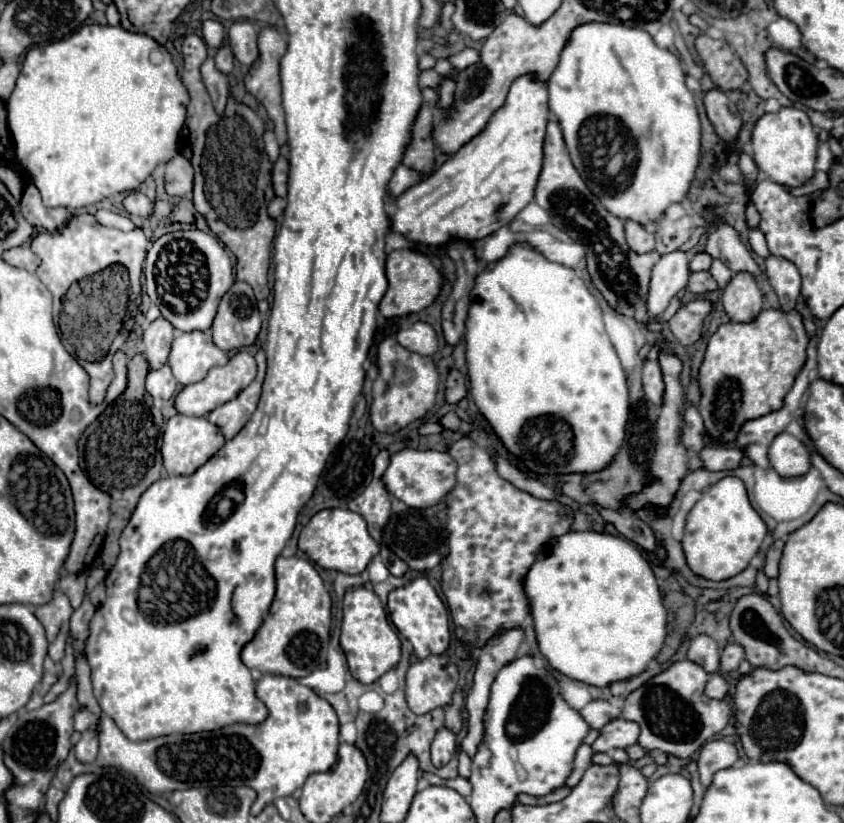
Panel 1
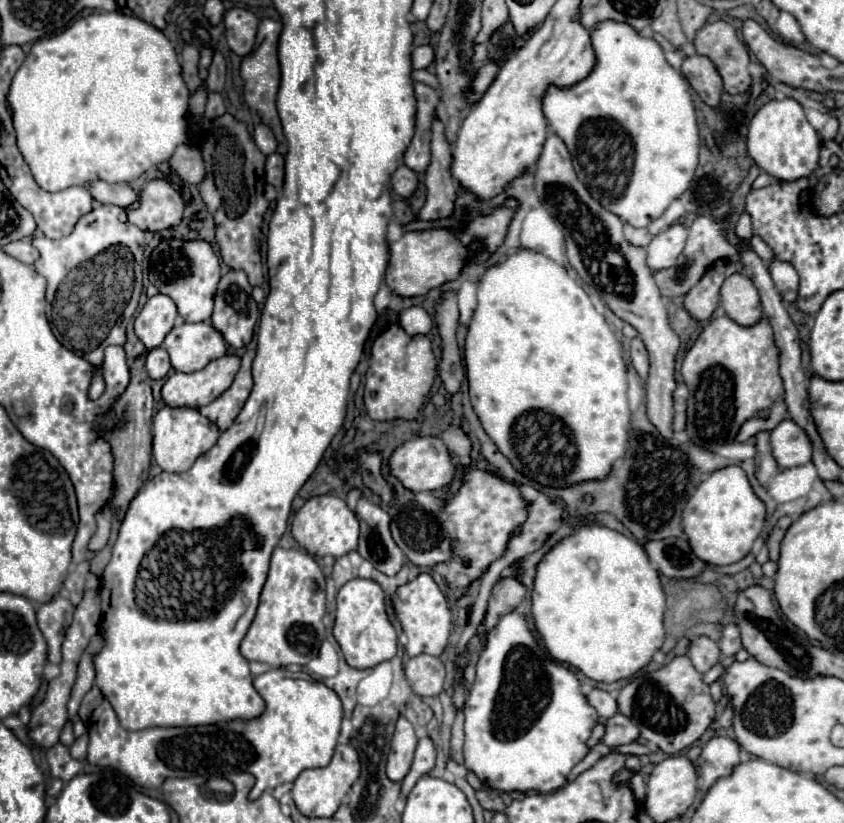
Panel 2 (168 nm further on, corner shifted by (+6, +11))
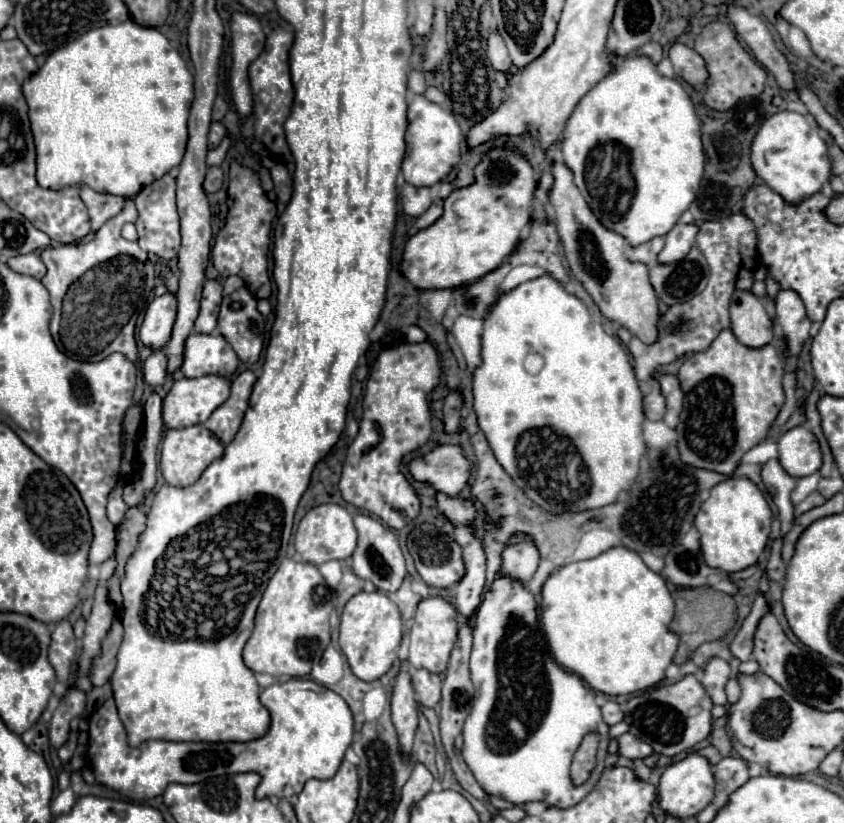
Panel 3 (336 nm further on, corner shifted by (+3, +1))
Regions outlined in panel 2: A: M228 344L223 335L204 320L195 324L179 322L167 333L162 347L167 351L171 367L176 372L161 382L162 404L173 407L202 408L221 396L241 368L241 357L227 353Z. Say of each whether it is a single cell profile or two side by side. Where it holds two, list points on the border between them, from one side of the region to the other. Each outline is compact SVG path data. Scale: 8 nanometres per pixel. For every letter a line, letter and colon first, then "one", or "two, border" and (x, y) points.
A: two, border (226, 353), (209, 361), (200, 369), (189, 372), (176, 371)

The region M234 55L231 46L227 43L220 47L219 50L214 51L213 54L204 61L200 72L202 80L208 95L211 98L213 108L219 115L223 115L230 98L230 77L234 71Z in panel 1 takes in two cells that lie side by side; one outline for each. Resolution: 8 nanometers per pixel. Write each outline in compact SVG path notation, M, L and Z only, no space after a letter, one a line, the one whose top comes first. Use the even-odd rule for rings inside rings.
M225 43L219 50L214 51L213 56L215 60L215 68L221 71L221 73L231 77L232 71L234 71L235 62L231 46L228 46L228 44Z
M213 54L204 61L202 67L200 67L202 80L208 95L211 98L213 108L219 115L223 115L230 98L231 81L228 75L221 73L221 71L215 68L215 60Z

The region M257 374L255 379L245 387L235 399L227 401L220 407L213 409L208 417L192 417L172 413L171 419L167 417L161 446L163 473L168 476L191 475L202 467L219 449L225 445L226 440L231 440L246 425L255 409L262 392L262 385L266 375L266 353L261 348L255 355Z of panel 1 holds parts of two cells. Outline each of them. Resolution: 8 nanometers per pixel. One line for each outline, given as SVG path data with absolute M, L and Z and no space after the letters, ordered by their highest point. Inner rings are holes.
M261 348L255 355L257 374L255 379L245 387L235 399L227 401L220 407L213 409L206 418L210 423L219 427L224 439L231 440L246 425L255 409L262 392L262 385L266 375L266 353Z
M172 413L171 419L167 417L161 446L163 473L168 476L191 475L202 467L226 443L221 430L206 417L192 417Z

